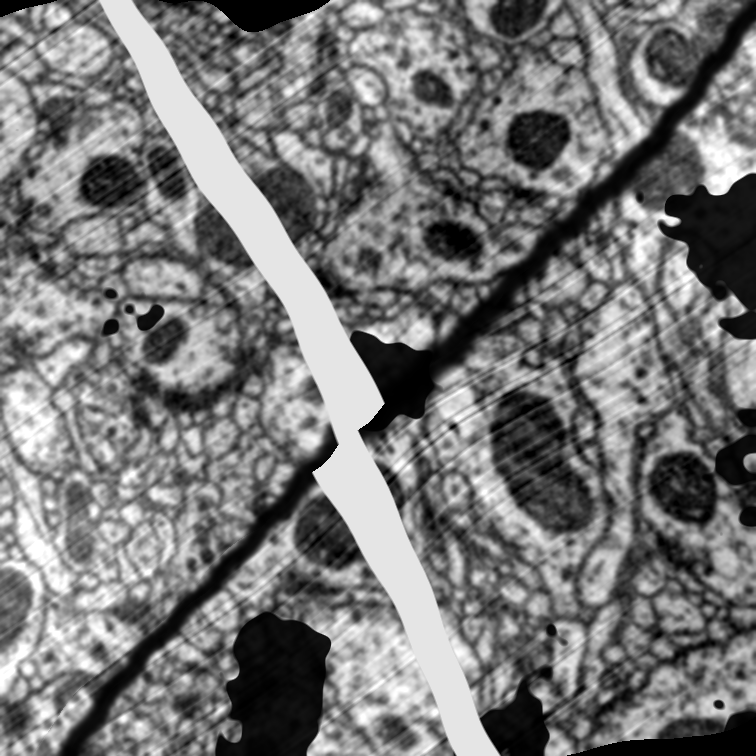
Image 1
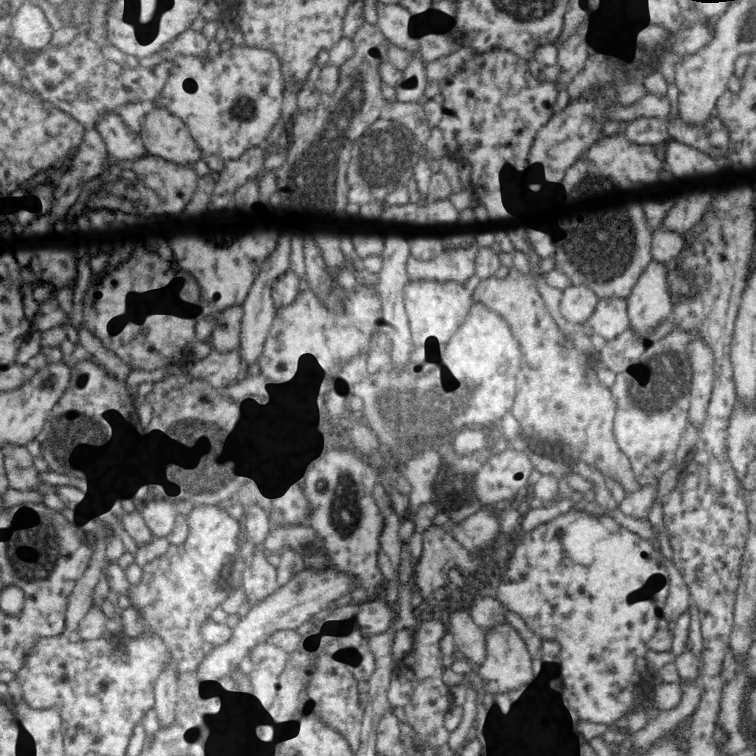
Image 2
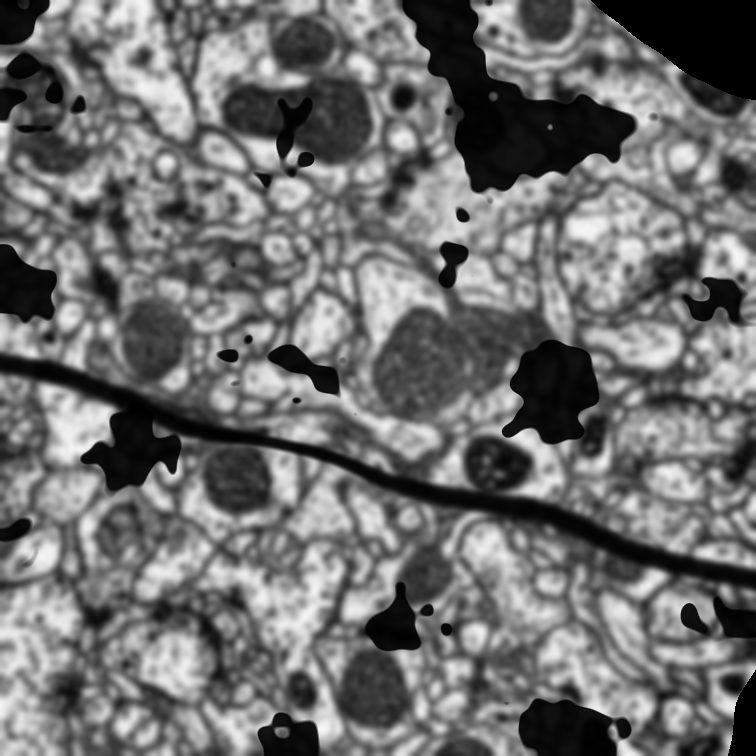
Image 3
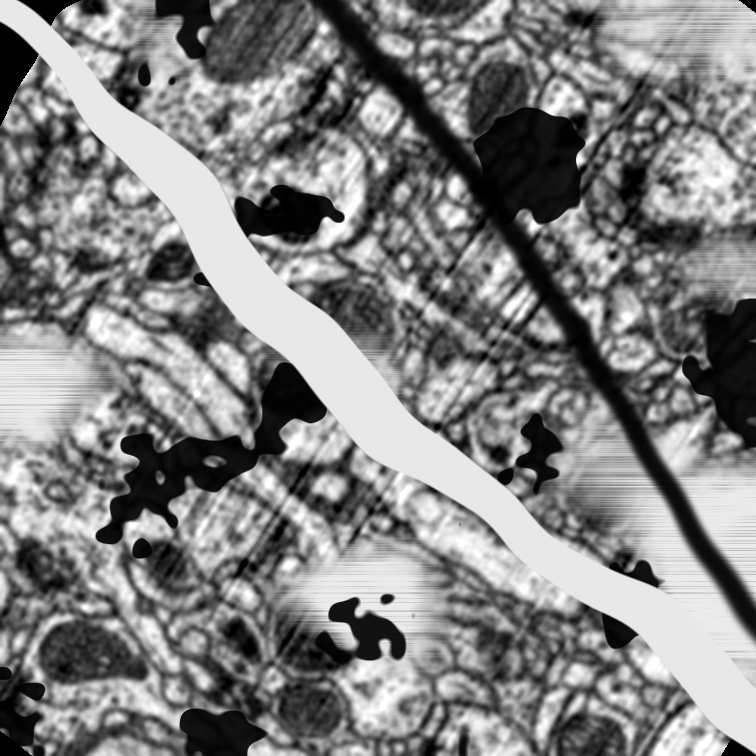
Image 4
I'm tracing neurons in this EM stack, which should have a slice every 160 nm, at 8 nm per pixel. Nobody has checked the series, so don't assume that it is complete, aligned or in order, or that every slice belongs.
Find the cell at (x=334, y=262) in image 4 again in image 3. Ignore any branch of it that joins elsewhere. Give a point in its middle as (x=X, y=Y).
(x=507, y=396)

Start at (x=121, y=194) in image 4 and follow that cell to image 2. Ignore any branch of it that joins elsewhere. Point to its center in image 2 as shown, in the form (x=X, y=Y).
(x=389, y=743)

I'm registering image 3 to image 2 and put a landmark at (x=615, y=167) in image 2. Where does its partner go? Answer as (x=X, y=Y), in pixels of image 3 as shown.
(x=208, y=70)

